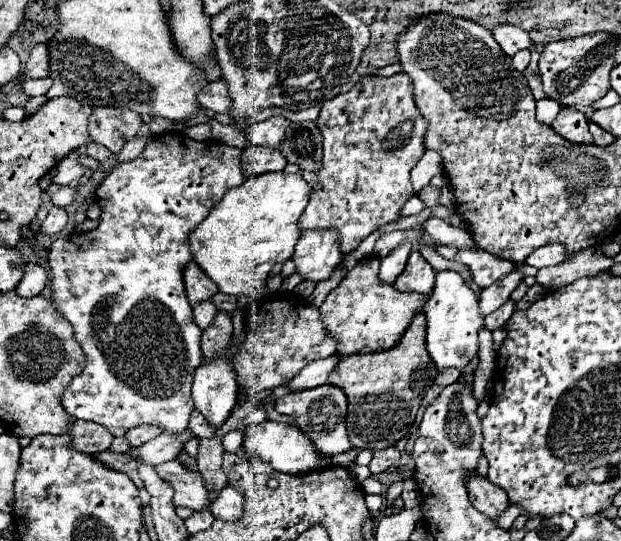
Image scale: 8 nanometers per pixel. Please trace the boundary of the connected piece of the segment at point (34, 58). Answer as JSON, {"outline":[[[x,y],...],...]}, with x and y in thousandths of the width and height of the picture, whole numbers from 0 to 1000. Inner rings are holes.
{"outline":[[[64,79],[52,91],[42,116],[42,142],[74,142],[81,139],[81,94],[77,79]]]}

